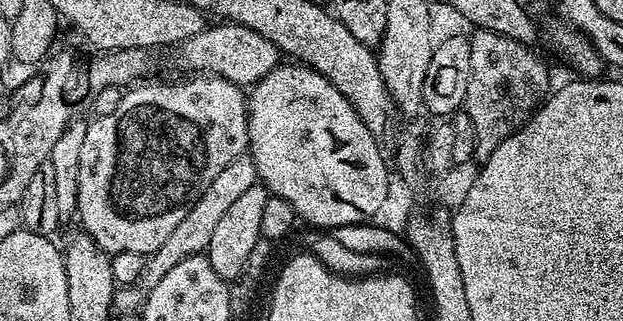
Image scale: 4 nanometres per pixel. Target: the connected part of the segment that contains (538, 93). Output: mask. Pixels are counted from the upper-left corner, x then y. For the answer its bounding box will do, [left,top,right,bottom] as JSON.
[463,29,552,163]

